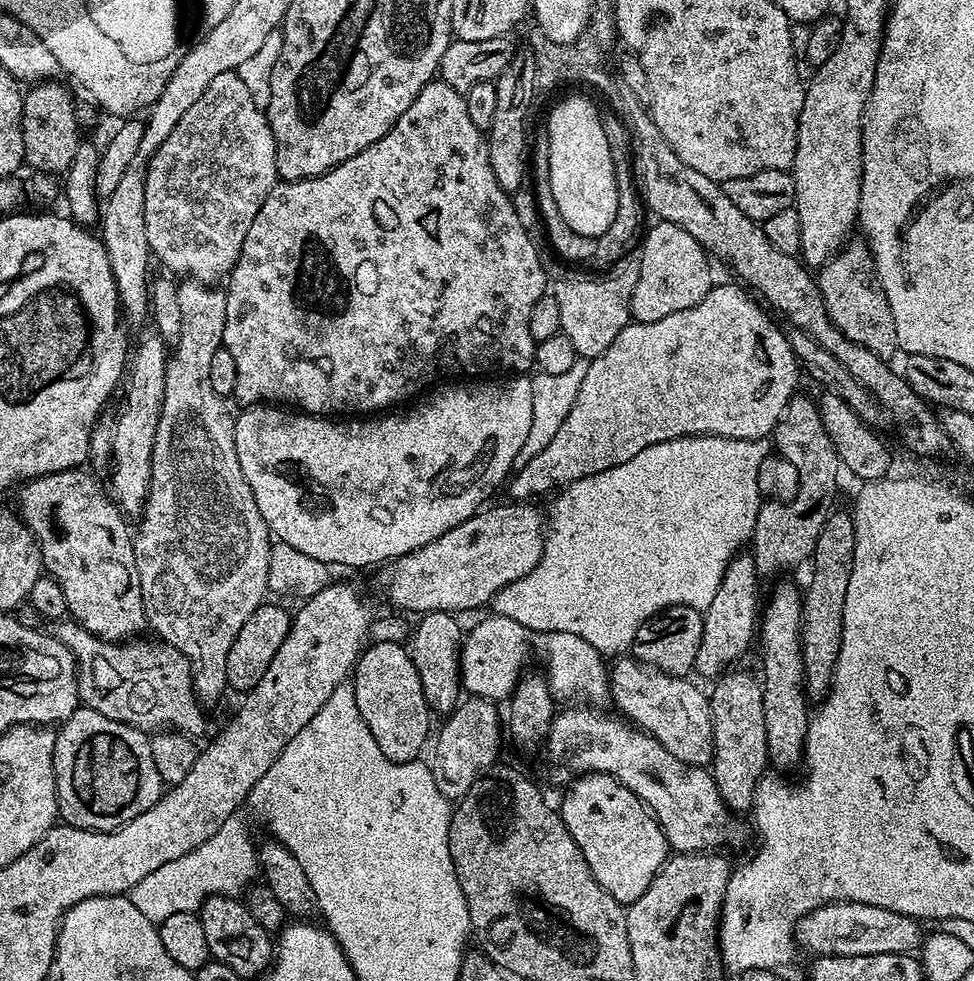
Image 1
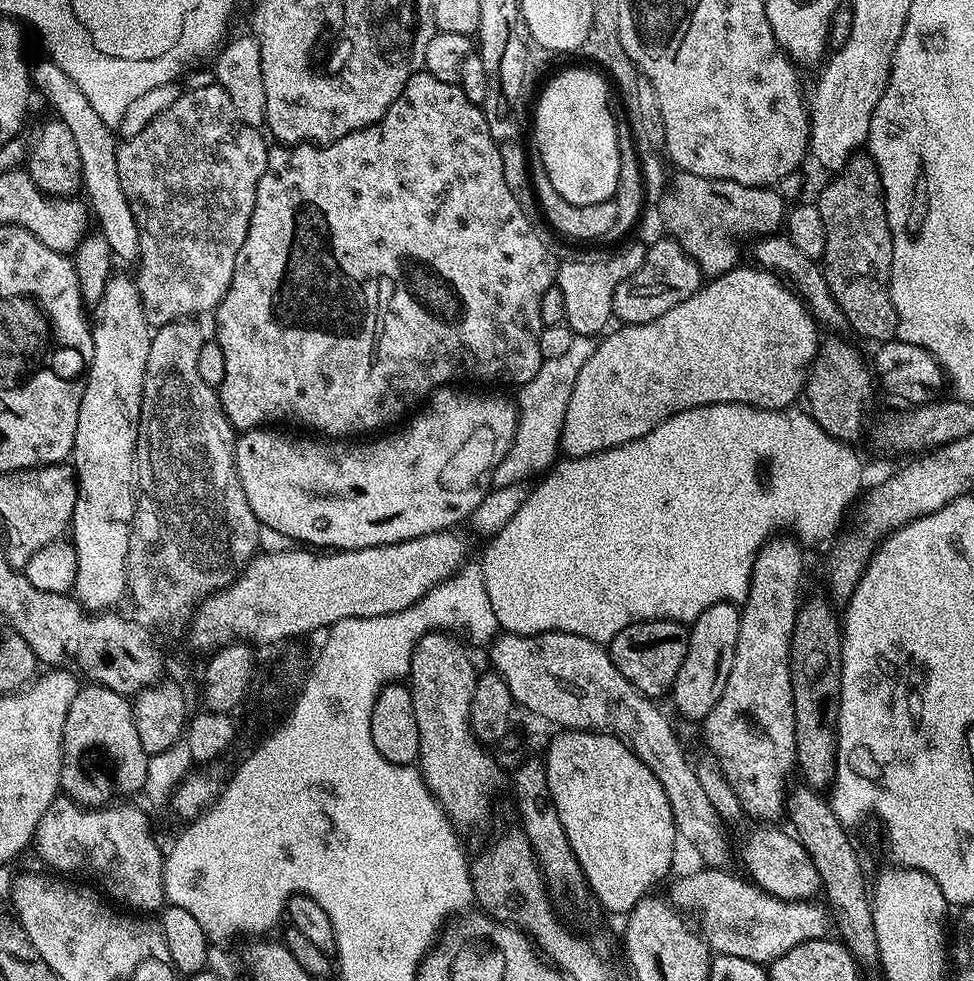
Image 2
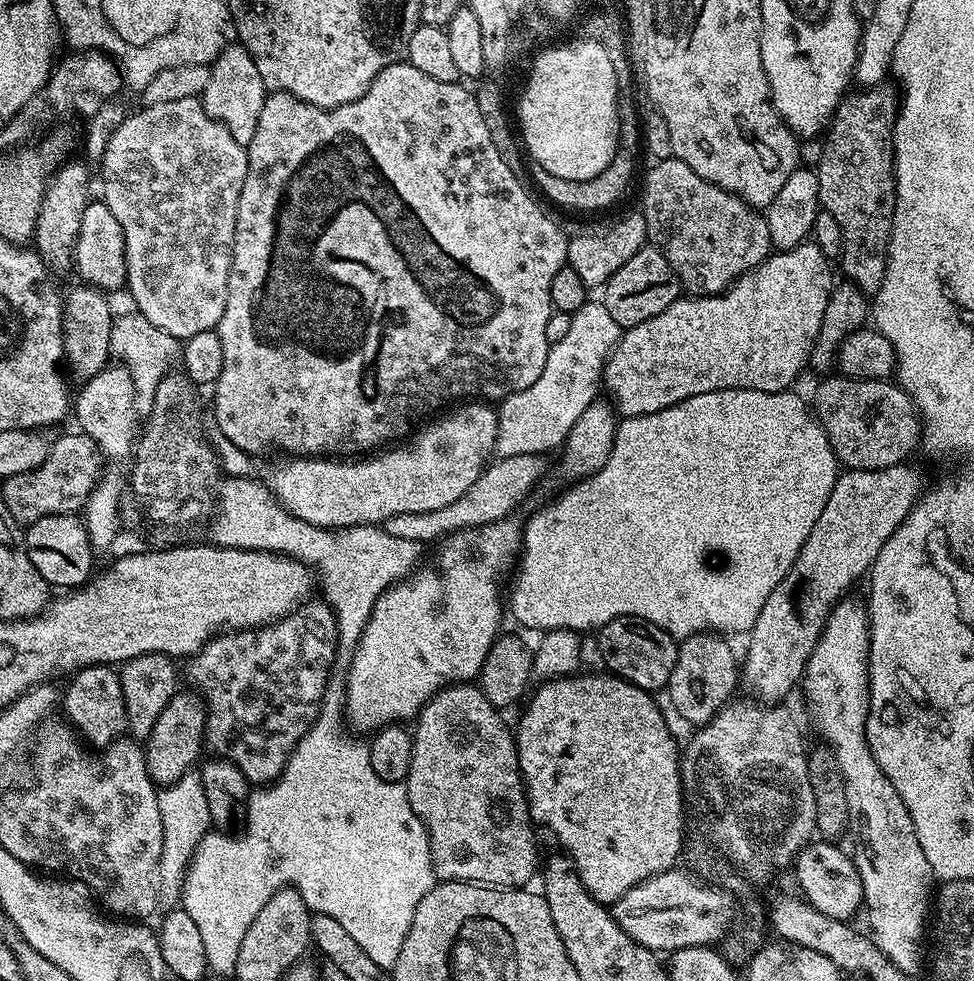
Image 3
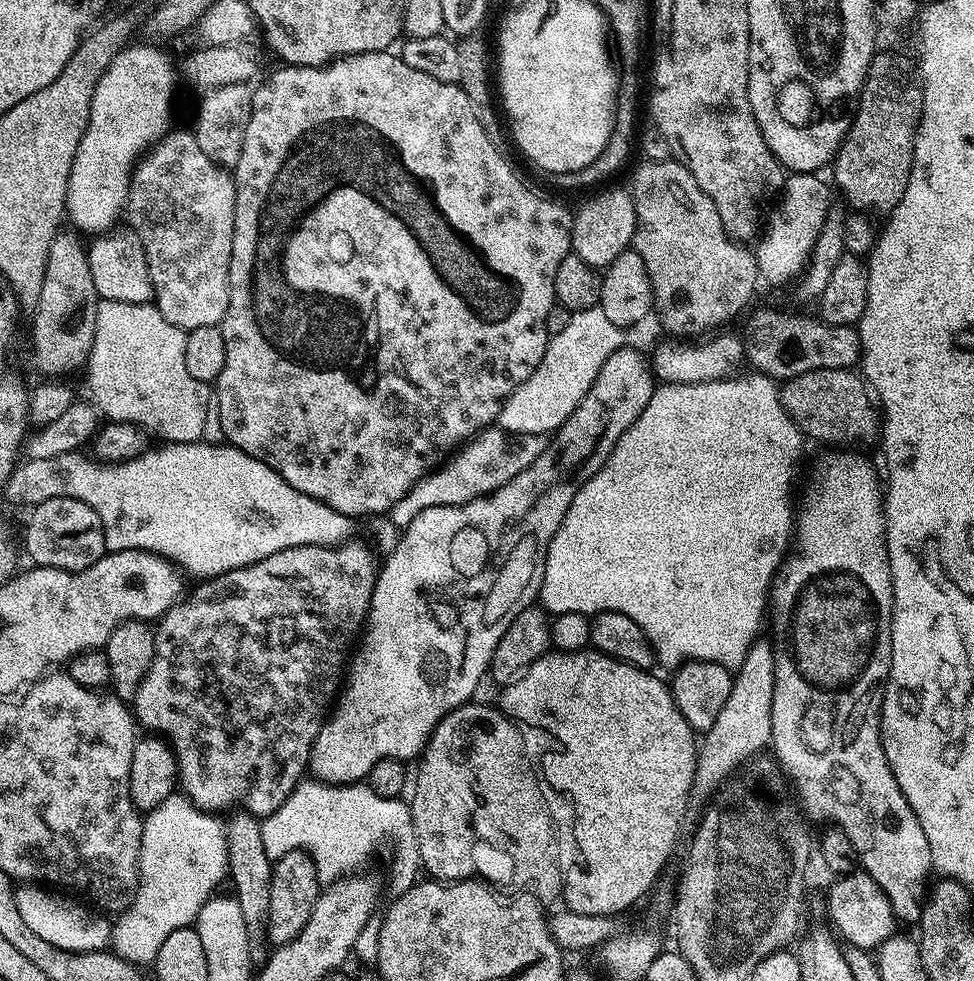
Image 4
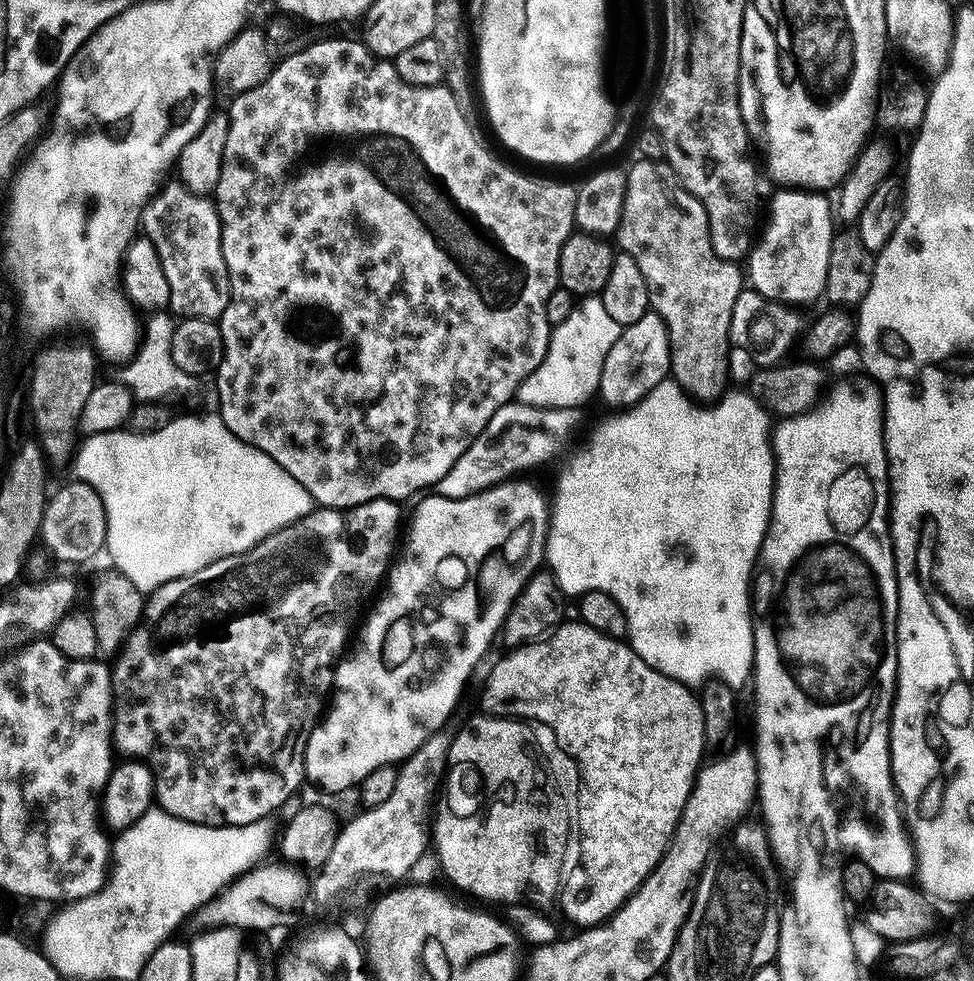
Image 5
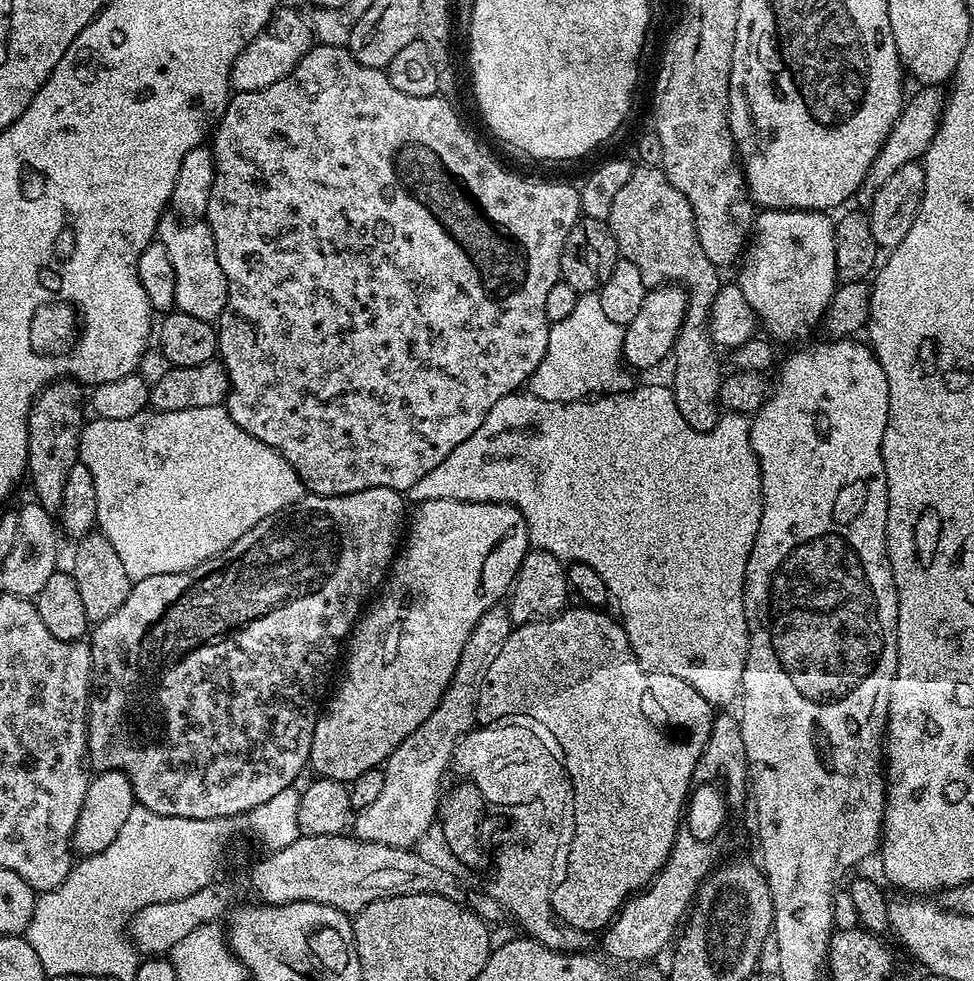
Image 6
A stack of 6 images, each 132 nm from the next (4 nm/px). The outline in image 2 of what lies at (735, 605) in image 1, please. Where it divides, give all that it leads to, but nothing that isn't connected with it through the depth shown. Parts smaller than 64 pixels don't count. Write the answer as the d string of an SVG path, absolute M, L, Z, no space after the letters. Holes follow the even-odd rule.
M729 602L710 606L706 610L702 610L702 614L698 614L696 620L691 621L686 658L682 658L682 670L678 670L678 678L672 684L670 693L670 700L676 703L677 710L690 720L704 721L710 714L710 710L714 710L718 698L722 698L726 678L730 678L730 666L734 666L734 646L738 638L740 614L741 609L735 603Z

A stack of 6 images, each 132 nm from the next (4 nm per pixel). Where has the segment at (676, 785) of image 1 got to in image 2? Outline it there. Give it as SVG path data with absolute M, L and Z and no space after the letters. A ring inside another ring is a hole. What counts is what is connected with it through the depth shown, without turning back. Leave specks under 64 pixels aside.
M756 826L756 829L738 844L738 860L744 863L744 868L749 872L747 875L768 894L782 900L811 901L821 891L820 875L810 858L810 854L802 847L791 831L783 832L780 826Z

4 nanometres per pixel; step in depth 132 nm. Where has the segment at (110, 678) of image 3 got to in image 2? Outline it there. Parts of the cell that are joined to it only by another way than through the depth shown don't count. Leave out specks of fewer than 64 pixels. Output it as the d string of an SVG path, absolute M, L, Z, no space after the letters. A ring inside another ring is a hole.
M85 683L74 694L70 714L66 714L60 771L63 795L86 808L103 808L117 798L132 798L135 792L144 791L148 760L138 739L138 726L134 726L132 700L101 684Z

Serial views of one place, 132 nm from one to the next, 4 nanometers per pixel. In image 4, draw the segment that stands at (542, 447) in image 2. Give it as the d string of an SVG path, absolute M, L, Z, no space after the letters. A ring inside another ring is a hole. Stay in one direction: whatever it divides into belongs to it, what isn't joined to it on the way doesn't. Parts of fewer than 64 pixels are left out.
M598 306L573 312L565 328L550 337L546 354L542 354L542 362L538 362L538 370L506 397L495 423L514 436L555 433L562 422L574 414L582 398L586 398L586 390L594 386L594 378L598 378L598 370L602 370L606 358L610 358L614 350L625 347L624 336L625 329L614 326Z

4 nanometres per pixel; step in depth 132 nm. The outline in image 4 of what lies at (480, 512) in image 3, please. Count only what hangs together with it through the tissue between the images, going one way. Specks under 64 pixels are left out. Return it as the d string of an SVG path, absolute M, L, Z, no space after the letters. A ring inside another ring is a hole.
M494 426L483 429L464 446L466 448L461 453L453 457L456 468L460 468L460 480L444 480L440 468L427 473L394 504L388 513L388 519L398 530L403 530L425 508L462 505L486 496L500 489L506 482L510 482L510 479L520 474L522 470L528 469L534 459L545 450L548 441L549 439L544 435L514 436ZM416 492L428 492L428 496L420 496L420 500L416 500ZM436 496L440 496L440 500L436 500Z

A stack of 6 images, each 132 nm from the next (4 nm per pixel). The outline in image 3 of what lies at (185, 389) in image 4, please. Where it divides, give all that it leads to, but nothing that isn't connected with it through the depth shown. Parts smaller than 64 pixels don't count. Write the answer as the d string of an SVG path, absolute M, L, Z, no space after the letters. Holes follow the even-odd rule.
M130 312L124 316L117 315L111 326L112 354L122 356L124 367L134 382L136 411L146 416L152 409L154 394L157 393L158 383L171 373L172 364L176 364L182 350L176 337L166 334L166 330L159 330L140 313Z

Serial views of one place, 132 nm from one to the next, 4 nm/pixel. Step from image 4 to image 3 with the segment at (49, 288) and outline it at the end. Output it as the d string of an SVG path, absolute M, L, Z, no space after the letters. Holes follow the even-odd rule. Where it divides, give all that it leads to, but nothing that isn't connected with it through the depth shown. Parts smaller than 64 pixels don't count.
M76 158L61 164L49 178L46 194L41 198L42 210L36 219L34 248L53 274L71 273L74 268L72 250L78 242L78 230L82 230L82 214L86 214L86 206L90 202L87 168L89 165L84 164L79 164Z

